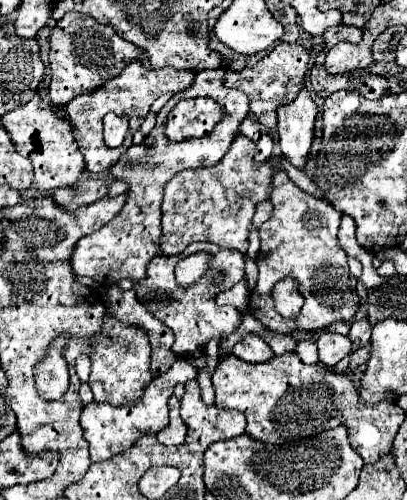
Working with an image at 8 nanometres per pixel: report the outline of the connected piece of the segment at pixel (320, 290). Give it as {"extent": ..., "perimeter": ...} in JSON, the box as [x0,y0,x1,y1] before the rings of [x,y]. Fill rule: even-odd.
{"extent":[250,169,358,333],"perimeter":[[[278,169],[274,173],[272,179],[272,193],[270,193],[270,201],[274,205],[274,215],[270,221],[266,221],[264,225],[260,225],[260,251],[256,257],[258,269],[260,269],[260,277],[258,283],[250,295],[250,313],[262,321],[270,331],[274,333],[286,333],[286,325],[284,319],[280,319],[280,315],[274,309],[274,301],[270,297],[270,291],[274,287],[274,283],[278,281],[278,277],[286,277],[286,275],[294,275],[298,279],[300,285],[300,293],[304,297],[304,307],[298,315],[298,319],[294,321],[296,329],[304,329],[304,331],[316,331],[316,329],[324,329],[336,321],[350,321],[356,311],[358,311],[358,295],[354,293],[356,289],[356,277],[350,275],[348,271],[348,261],[346,261],[346,253],[338,243],[338,227],[340,227],[340,213],[332,209],[332,205],[328,205],[322,199],[314,199],[312,195],[300,191],[286,175],[284,169]]]}

